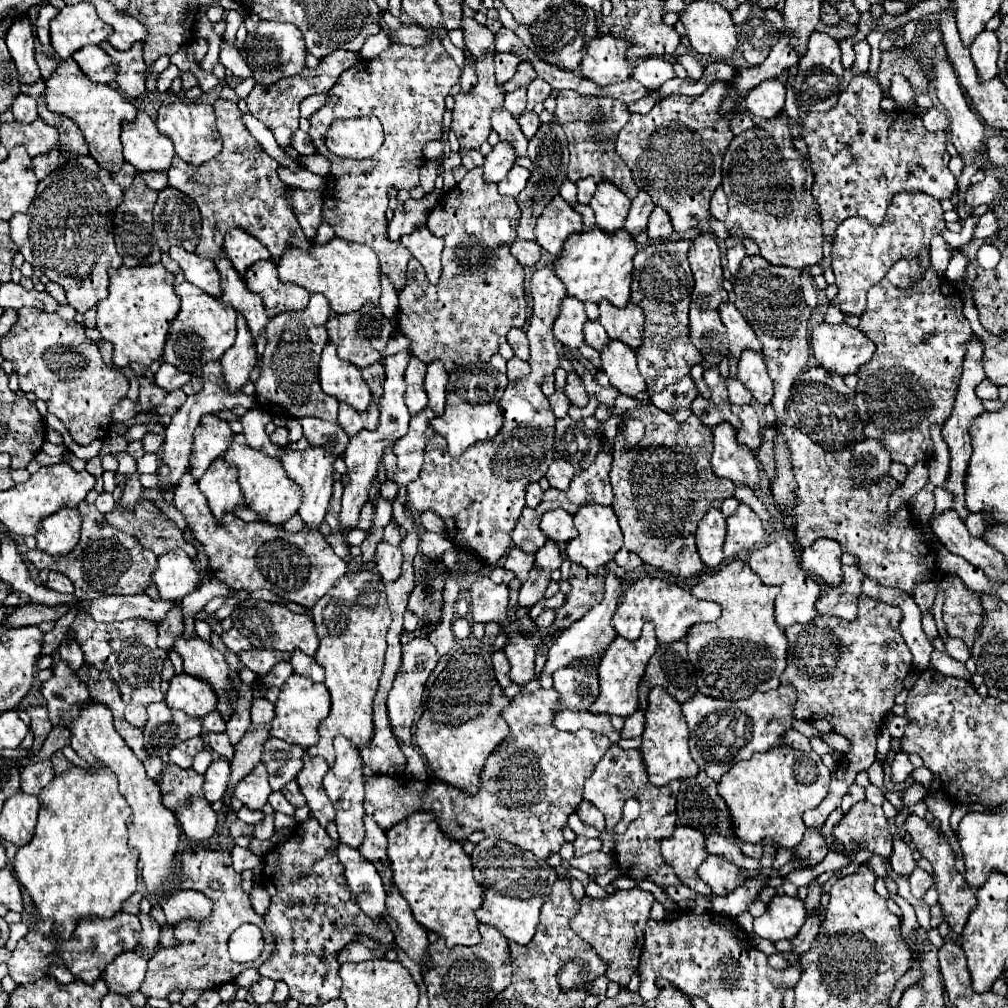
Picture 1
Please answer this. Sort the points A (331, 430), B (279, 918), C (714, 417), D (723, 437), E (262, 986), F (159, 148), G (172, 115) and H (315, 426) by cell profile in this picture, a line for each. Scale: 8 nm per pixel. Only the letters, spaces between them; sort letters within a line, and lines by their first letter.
A H
B
C
D
E
F
G

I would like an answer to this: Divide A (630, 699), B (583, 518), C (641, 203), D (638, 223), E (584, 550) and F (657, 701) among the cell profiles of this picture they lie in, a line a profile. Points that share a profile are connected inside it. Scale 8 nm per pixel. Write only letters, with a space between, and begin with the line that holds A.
A
B E
C D
F

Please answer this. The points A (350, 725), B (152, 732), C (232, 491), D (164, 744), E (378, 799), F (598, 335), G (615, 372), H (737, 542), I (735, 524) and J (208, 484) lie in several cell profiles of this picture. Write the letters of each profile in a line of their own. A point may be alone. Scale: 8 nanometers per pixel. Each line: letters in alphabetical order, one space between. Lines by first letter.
A
B D
C J
E
F
G
H I

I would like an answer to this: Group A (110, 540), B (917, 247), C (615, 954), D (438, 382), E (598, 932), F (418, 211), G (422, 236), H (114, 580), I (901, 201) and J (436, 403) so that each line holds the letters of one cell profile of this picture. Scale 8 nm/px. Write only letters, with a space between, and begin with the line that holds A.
A H
B I
C E
D J
F
G

